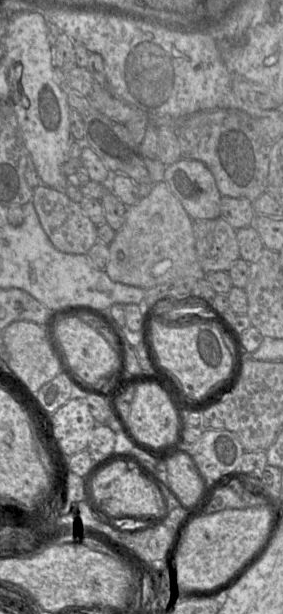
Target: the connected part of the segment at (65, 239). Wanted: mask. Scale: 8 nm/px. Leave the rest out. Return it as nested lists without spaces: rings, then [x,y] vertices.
[[[40,183],[34,189],[31,201],[45,233],[57,250],[68,254],[87,254],[98,241],[98,226],[83,212],[79,203],[72,201],[65,192]]]

